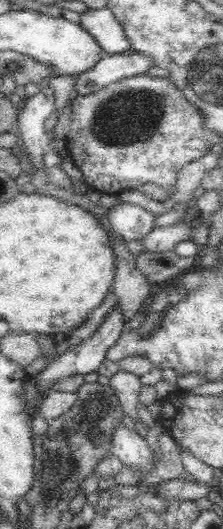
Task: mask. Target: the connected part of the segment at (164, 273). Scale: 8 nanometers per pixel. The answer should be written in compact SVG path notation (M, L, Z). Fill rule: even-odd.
M174 250L164 252L144 251L134 258L134 263L152 283L159 283L174 281L180 273L196 268L197 257L182 257Z

